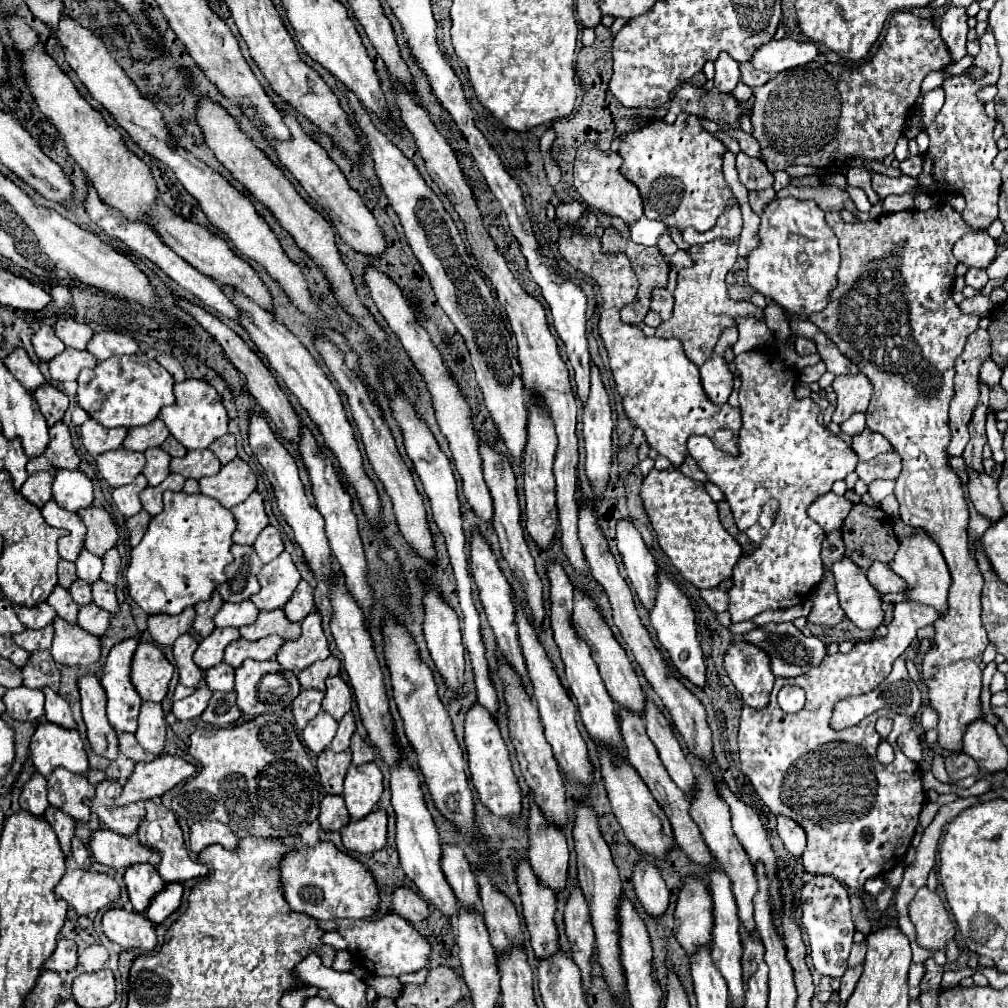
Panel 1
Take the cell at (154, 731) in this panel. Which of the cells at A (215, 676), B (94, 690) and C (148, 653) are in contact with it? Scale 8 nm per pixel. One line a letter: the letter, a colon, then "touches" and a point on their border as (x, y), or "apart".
A: apart
B: apart
C: touches (151, 700)

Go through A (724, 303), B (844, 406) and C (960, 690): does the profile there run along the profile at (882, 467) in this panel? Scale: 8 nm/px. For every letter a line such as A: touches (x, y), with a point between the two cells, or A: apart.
A: apart
B: apart
C: touches (900, 463)

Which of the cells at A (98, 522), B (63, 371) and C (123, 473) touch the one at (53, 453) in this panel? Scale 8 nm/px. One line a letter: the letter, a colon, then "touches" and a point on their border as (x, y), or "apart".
A: apart
B: apart
C: apart

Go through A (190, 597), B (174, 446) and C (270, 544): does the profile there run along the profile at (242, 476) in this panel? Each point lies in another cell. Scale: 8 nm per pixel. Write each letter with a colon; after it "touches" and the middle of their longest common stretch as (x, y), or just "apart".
A: touches (215, 499)
B: apart
C: apart

